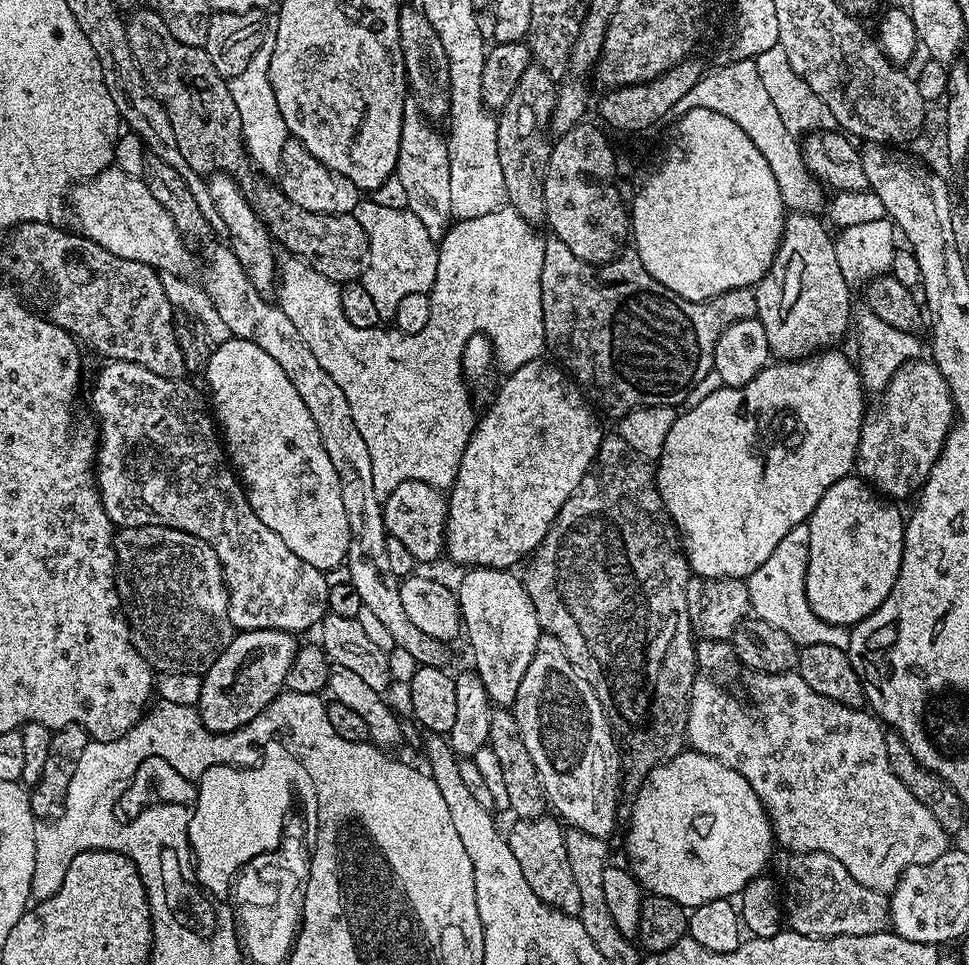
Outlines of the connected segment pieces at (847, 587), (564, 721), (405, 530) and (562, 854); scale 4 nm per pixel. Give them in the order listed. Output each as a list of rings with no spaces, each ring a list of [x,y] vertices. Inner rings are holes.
[[[855,474],[834,482],[834,486],[830,486],[826,494],[822,494],[818,506],[806,521],[808,526],[806,598],[810,602],[810,610],[814,610],[819,620],[854,626],[870,614],[874,614],[874,610],[878,610],[878,606],[886,602],[900,573],[906,531],[905,513],[900,513],[895,507],[899,508],[883,495],[873,491]]]
[[[541,635],[534,658],[518,689],[514,715],[518,730],[522,730],[522,742],[526,742],[530,758],[534,758],[547,803],[556,807],[555,815],[561,821],[569,820],[567,823],[571,827],[586,834],[611,837],[611,832],[616,828],[616,799],[619,801],[622,796],[622,757],[594,690],[572,665],[570,658],[566,658],[566,650],[562,650],[562,642],[558,642],[558,638]]]
[[[407,480],[398,482],[390,494],[383,497],[384,525],[389,536],[398,538],[410,550],[415,563],[432,564],[446,552],[446,533],[448,531],[448,502],[441,489],[426,482]]]
[[[545,814],[533,820],[517,819],[515,823],[506,832],[508,845],[510,850],[514,850],[514,858],[518,858],[518,866],[522,866],[522,874],[526,874],[526,882],[530,882],[530,890],[534,890],[534,894],[551,908],[557,908],[568,916],[579,916],[582,894],[578,894],[578,882],[574,882],[570,858],[566,858],[565,829],[561,821]]]

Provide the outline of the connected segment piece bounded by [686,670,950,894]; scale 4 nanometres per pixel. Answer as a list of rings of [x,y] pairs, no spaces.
[[[796,670],[779,672],[778,674],[761,672],[751,678],[753,680],[748,684],[748,700],[752,705],[749,708],[744,704],[739,704],[720,685],[723,683],[717,682],[715,679],[698,678],[694,681],[692,693],[688,699],[686,744],[691,751],[701,752],[710,758],[718,758],[718,762],[722,762],[722,766],[730,766],[730,770],[738,770],[738,774],[742,774],[742,778],[746,778],[746,782],[750,782],[750,786],[754,786],[754,794],[758,794],[758,798],[764,804],[764,809],[768,811],[768,819],[772,821],[772,834],[779,847],[781,844],[782,847],[789,848],[787,851],[792,854],[798,852],[830,854],[830,858],[838,858],[838,862],[842,862],[842,866],[846,866],[846,870],[850,870],[850,874],[855,880],[862,882],[862,886],[885,894],[891,893],[900,880],[900,875],[907,868],[922,866],[926,862],[934,862],[934,858],[942,858],[942,854],[949,851],[950,834],[946,830],[942,830],[942,826],[938,826],[938,818],[934,818],[934,814],[930,814],[930,810],[926,810],[926,806],[922,806],[922,802],[918,802],[918,798],[914,798],[914,794],[910,794],[910,790],[906,790],[906,786],[902,786],[902,782],[898,782],[898,774],[894,774],[894,770],[890,770],[890,758],[886,758],[886,738],[884,737],[886,728],[871,711],[864,708],[851,708],[842,702],[818,694],[818,690],[810,690],[810,686],[806,686],[806,682]]]

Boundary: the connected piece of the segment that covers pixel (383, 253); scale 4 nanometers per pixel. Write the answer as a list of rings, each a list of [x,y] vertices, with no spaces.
[[[361,198],[351,215],[358,222],[358,226],[366,230],[370,246],[362,283],[374,301],[381,321],[391,322],[394,310],[398,310],[398,302],[402,302],[406,294],[431,292],[434,278],[438,274],[439,250],[437,241],[432,240],[430,234],[426,234],[426,226],[422,226],[422,221],[414,218],[414,214],[407,207],[395,208],[392,204],[379,204],[372,199],[376,198]]]

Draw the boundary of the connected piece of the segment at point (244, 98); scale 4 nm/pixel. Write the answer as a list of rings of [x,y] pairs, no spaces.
[[[265,46],[250,58],[250,66],[242,70],[242,74],[228,80],[230,98],[234,98],[234,106],[238,106],[238,118],[242,118],[241,134],[244,136],[244,151],[248,153],[251,163],[260,168],[265,177],[272,178],[279,173],[282,162],[282,150],[290,139],[286,122],[282,122],[282,110],[278,110],[278,101],[274,98],[274,90],[270,86],[270,54],[271,47]]]

